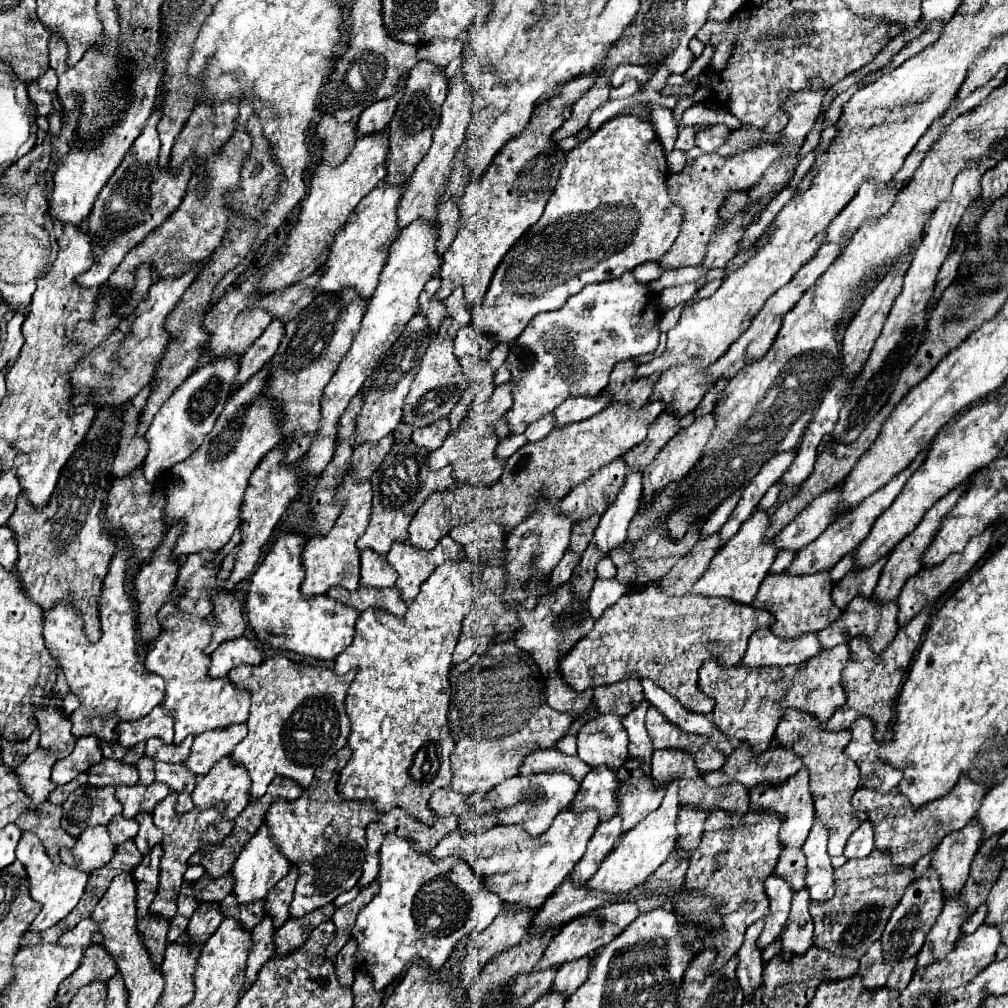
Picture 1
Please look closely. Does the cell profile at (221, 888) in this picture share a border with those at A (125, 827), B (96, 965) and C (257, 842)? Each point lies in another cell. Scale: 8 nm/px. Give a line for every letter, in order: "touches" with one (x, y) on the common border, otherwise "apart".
A: apart
B: apart
C: touches (231, 882)

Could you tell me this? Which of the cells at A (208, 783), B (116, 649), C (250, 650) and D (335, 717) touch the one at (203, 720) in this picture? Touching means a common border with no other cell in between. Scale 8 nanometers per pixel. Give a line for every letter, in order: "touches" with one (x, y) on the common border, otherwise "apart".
A: apart
B: touches (159, 677)
C: touches (207, 670)
D: touches (244, 690)

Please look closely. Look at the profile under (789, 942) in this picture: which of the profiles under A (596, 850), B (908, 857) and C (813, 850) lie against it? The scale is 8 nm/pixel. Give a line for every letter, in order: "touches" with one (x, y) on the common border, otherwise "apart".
A: apart
B: apart
C: touches (807, 893)

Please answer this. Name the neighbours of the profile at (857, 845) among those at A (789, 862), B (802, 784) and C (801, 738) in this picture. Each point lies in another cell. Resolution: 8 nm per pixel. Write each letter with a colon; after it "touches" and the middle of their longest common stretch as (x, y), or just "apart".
A: apart
B: apart
C: touches (850, 836)

